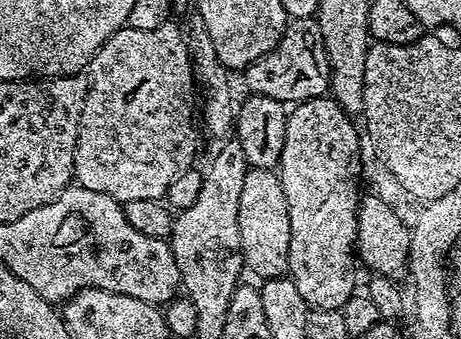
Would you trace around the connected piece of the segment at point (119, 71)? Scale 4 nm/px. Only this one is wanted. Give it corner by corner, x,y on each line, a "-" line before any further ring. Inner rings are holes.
170,20
154,30
131,28
126,25
124,28
114,32
97,49
97,53
93,56
93,61
87,67
89,91
87,92
87,100
81,109
81,120
77,123
77,147
75,148
75,160
73,161
73,177
76,185
83,188
91,188
91,192
103,192
122,204
131,200
164,199
165,193
171,188
171,184
176,178
181,174
186,174
194,165
193,157
197,154
197,126
199,130
198,119
196,117
193,119
193,86
195,90
195,77
186,35
183,33
182,27
177,27
175,22

